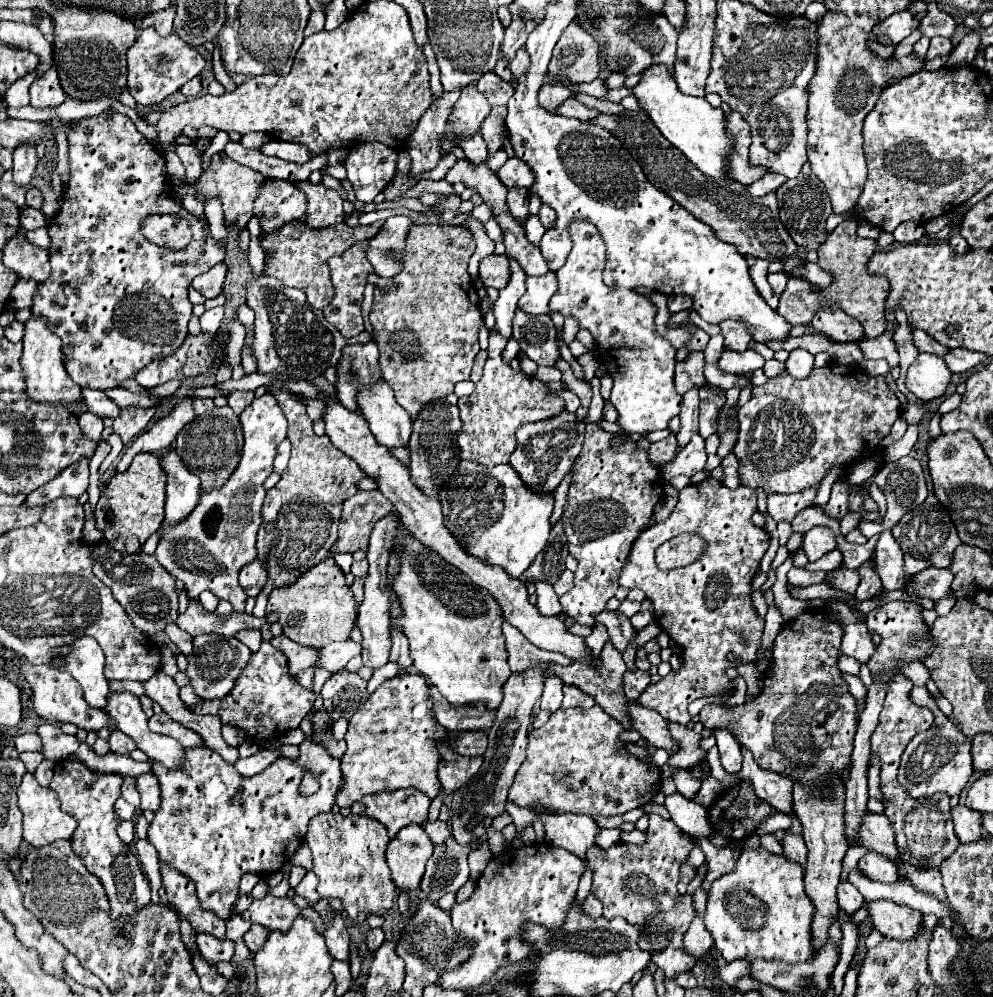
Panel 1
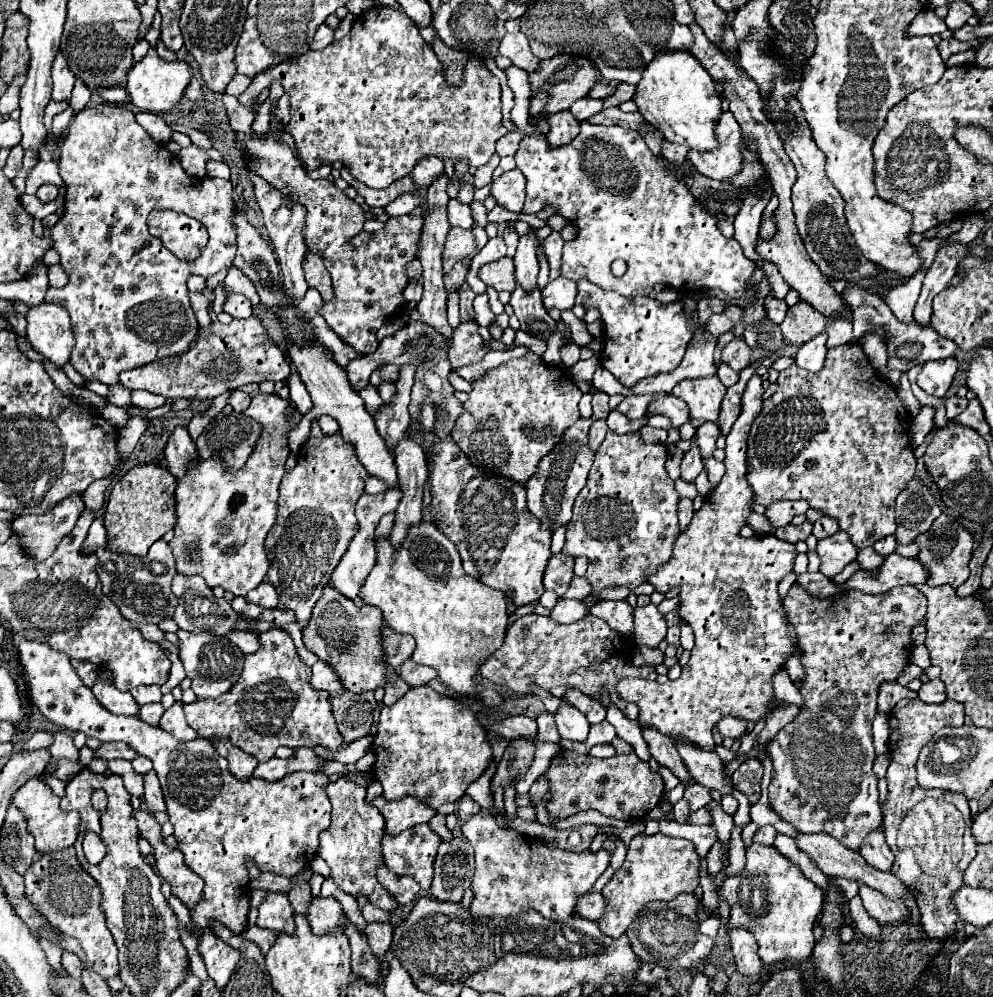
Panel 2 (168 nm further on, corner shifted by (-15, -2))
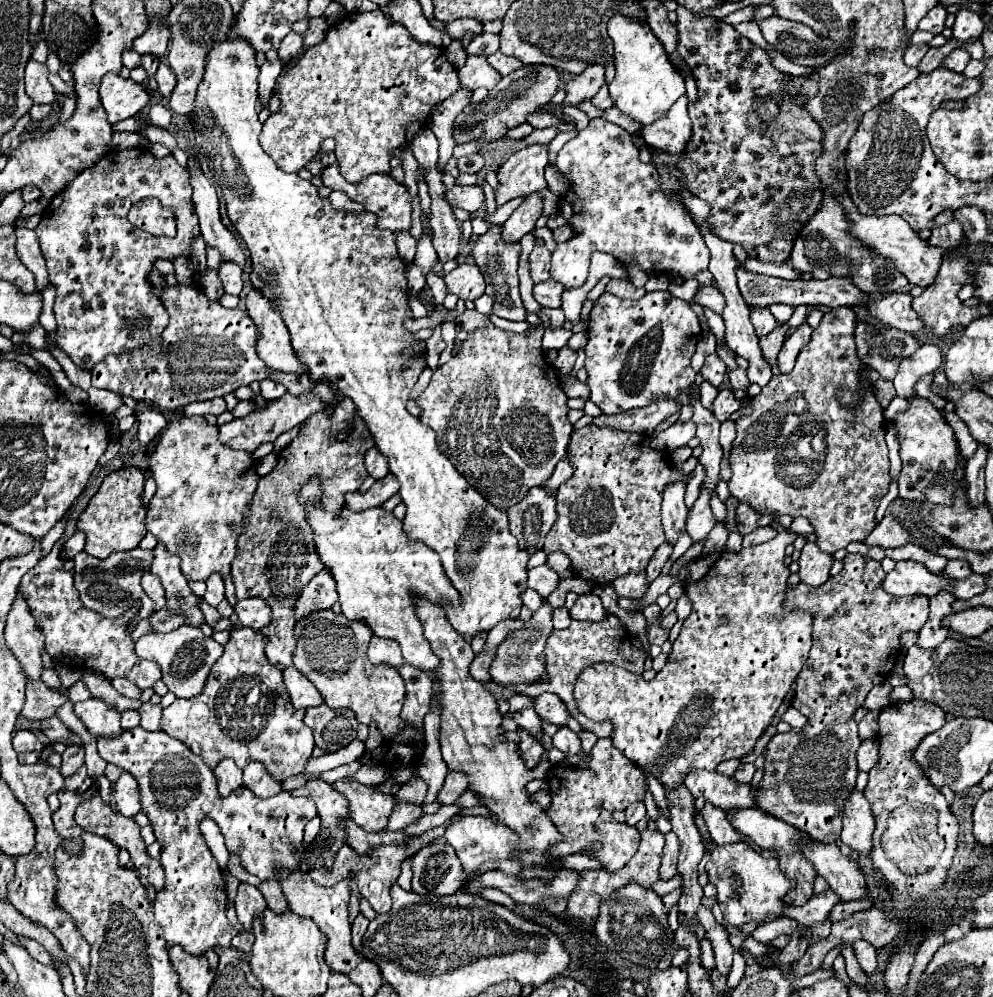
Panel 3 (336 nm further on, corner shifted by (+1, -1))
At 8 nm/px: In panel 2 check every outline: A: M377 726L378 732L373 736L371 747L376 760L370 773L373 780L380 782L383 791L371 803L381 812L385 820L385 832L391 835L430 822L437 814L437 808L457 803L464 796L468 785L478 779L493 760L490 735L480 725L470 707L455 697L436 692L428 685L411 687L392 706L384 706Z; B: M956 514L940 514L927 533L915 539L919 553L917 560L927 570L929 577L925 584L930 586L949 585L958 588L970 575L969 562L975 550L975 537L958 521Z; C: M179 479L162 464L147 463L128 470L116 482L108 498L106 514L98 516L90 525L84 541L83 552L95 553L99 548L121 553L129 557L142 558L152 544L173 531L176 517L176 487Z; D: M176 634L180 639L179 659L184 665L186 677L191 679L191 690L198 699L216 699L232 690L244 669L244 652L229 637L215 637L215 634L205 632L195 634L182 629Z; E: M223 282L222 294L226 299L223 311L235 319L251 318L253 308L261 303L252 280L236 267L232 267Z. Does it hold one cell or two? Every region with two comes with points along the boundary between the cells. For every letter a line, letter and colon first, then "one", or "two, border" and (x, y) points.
A: two, border (381, 795), (389, 800), (406, 795), (415, 796), (436, 809)
B: one
C: two, border (103, 518), (103, 526), (107, 537), (105, 547)
D: one
E: two, border (226, 300), (232, 294), (240, 294), (253, 307)

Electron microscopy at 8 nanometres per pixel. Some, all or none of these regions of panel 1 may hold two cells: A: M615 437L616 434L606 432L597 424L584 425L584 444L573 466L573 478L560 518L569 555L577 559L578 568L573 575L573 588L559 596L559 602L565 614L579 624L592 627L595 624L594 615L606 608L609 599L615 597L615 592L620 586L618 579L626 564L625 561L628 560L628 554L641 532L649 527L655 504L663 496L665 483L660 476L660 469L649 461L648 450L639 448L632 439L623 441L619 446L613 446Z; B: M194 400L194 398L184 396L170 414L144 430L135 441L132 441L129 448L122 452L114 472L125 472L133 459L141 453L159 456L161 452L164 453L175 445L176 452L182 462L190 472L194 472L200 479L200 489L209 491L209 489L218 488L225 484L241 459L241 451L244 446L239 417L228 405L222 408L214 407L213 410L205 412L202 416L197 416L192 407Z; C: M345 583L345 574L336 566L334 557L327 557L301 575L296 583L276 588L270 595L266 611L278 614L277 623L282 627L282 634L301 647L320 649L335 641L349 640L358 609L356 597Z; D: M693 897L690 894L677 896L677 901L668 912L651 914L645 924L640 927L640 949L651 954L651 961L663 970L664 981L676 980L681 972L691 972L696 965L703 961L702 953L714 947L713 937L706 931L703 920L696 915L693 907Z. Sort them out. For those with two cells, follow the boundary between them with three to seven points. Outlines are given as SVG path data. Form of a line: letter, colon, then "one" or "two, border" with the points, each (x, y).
A: one
B: two, border (196, 415), (175, 436), (174, 444)
C: one
D: two, border (696, 915), (688, 925), (683, 937), (684, 947), (694, 957), (696, 962)

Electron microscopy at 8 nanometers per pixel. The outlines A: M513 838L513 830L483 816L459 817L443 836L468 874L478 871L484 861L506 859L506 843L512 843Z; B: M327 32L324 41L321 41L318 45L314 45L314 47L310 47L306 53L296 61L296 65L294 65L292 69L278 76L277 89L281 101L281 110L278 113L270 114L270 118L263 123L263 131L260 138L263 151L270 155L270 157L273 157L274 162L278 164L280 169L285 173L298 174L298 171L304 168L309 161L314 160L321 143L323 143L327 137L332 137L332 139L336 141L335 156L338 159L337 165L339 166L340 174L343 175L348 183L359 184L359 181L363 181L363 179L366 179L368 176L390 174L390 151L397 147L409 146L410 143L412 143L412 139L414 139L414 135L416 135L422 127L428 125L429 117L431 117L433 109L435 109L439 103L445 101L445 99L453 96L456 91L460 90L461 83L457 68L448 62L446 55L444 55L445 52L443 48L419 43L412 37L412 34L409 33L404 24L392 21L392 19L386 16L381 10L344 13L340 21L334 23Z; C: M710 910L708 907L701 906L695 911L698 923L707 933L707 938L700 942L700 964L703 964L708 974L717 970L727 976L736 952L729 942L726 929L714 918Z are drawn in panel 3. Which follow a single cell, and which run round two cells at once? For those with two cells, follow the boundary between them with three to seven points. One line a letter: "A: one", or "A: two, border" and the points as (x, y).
A: one
B: one
C: two, border (706, 938), (710, 941), (715, 969)

